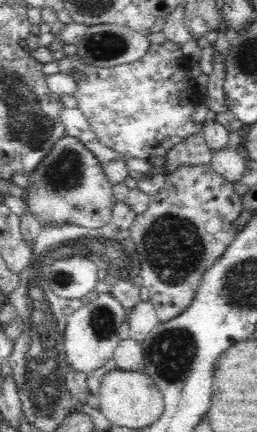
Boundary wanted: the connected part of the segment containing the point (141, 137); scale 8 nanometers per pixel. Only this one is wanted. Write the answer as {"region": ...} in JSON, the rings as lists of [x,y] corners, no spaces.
{"region":[[[166,41],[161,45],[151,44],[149,51],[140,60],[131,64],[99,68],[87,64],[81,57],[65,56],[59,63],[59,72],[77,78],[77,89],[72,93],[78,108],[87,118],[95,138],[107,148],[113,149],[123,159],[143,159],[151,161],[155,157],[166,157],[170,149],[184,142],[191,135],[202,132],[204,122],[193,122],[191,115],[197,109],[203,94],[197,90],[195,82],[188,75],[194,71],[194,64],[182,52],[182,47]]]}

